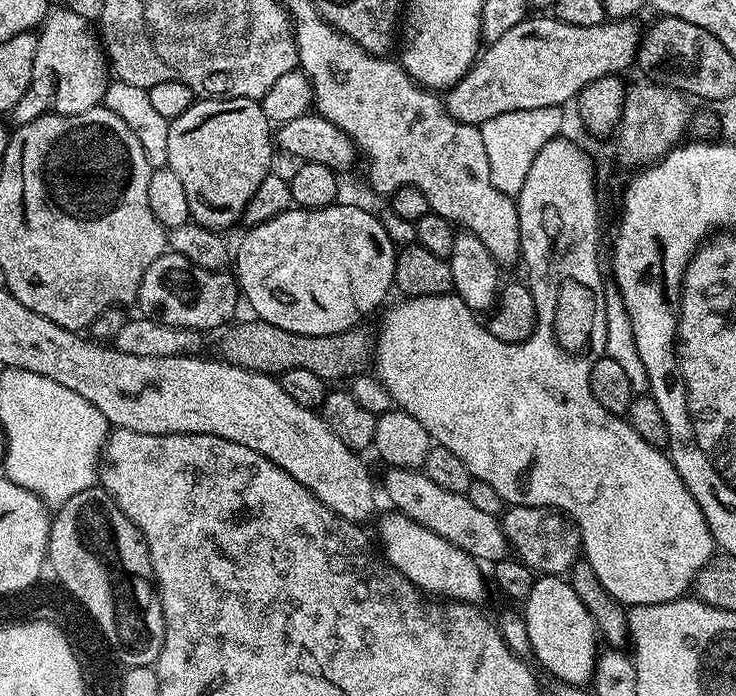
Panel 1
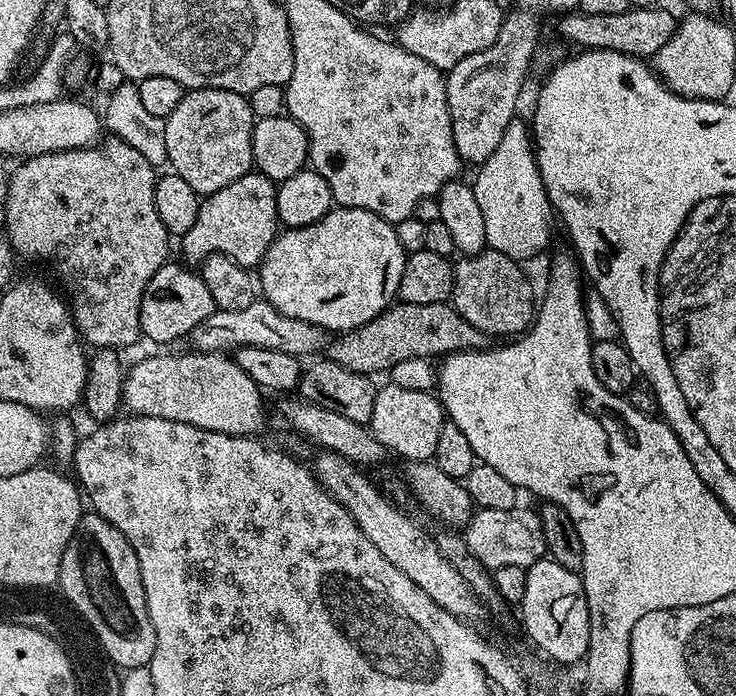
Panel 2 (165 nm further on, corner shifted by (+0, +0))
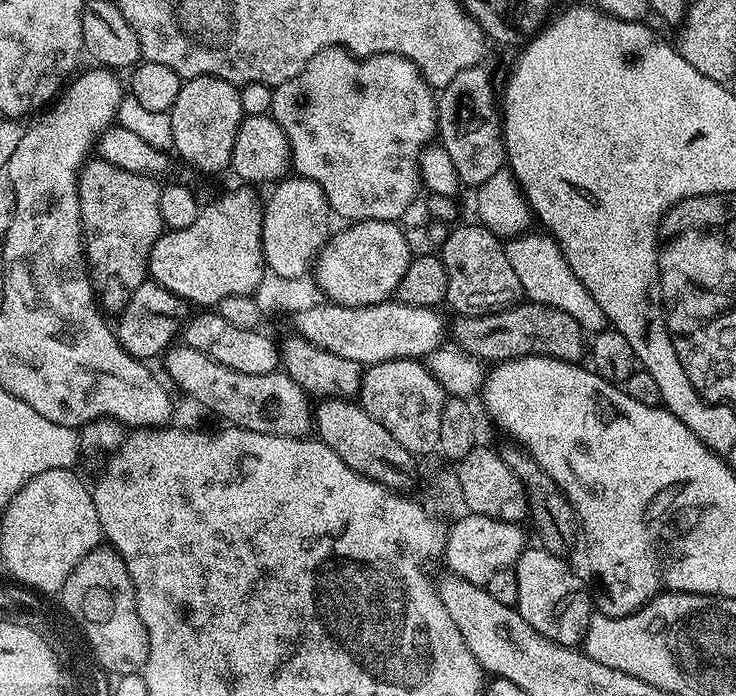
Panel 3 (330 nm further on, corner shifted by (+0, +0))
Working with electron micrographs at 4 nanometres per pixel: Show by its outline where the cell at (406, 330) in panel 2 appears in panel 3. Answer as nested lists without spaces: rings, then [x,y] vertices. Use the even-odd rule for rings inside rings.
[[[521,302],[503,308],[501,312],[488,312],[484,316],[457,315],[455,319],[455,343],[470,355],[493,365],[503,364],[506,360],[520,360],[524,356],[549,356],[569,362],[583,361],[583,356],[584,359],[586,356],[584,329],[570,318],[570,314],[562,314],[562,310],[554,310],[554,306]]]

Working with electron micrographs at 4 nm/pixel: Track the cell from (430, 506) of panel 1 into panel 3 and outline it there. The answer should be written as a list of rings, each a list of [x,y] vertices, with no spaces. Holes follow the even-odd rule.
[[[176,342],[163,353],[164,368],[168,376],[189,396],[216,416],[221,416],[231,427],[254,430],[258,434],[275,436],[303,436],[312,428],[312,406],[307,396],[282,370],[270,374],[238,374],[206,354],[198,354],[190,346]]]

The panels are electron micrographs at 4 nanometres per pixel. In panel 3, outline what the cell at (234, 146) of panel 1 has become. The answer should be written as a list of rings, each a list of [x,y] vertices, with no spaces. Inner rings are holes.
[[[213,76],[184,80],[171,110],[174,152],[204,172],[220,172],[232,162],[234,134],[244,116],[240,88]]]

